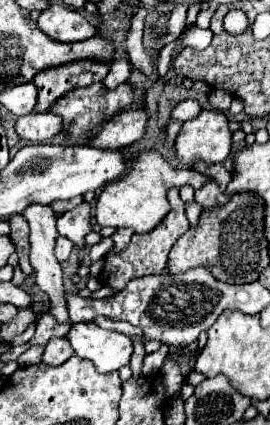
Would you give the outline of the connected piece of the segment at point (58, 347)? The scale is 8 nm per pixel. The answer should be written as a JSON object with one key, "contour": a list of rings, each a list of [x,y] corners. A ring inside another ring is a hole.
{"contour":[[[56,337],[52,341],[48,341],[46,351],[44,351],[44,363],[46,365],[62,365],[64,361],[68,361],[74,355],[74,351],[70,349],[70,343],[66,337]]]}

